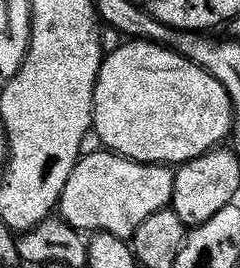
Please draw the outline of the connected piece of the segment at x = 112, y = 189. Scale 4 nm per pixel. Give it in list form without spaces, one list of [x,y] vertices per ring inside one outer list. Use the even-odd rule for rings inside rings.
[[[101,147],[93,151],[92,154],[84,154],[79,156],[78,162],[72,167],[72,175],[68,175],[68,183],[64,183],[64,191],[60,195],[56,209],[63,221],[67,221],[73,229],[79,231],[97,231],[99,233],[111,233],[117,237],[128,239],[136,231],[136,227],[140,227],[140,223],[144,223],[144,219],[148,219],[148,215],[152,215],[152,211],[160,211],[167,208],[170,204],[170,196],[172,195],[172,183],[174,182],[174,169],[168,165],[160,165],[153,161],[133,161],[130,157],[122,157],[119,153],[111,153],[109,149]]]

